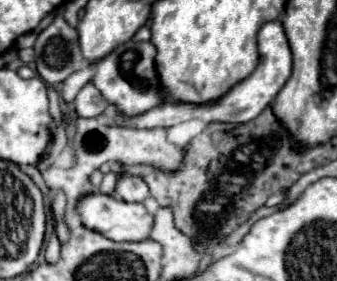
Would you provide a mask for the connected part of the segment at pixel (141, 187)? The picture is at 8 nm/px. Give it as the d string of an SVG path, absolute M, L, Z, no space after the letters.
M114 163L112 171L118 175L116 193L120 195L122 201L126 201L126 203L142 203L148 197L148 185L140 177L130 177L130 175L120 177L120 173L122 173L120 163Z

